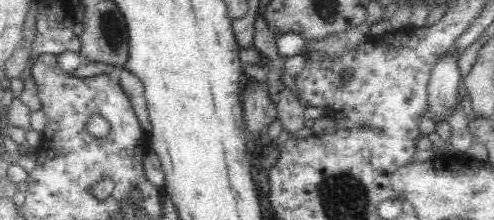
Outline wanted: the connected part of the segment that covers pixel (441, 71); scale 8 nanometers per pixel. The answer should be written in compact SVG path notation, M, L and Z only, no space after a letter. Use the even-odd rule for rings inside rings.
M445 52L433 66L429 82L427 84L427 110L433 111L433 122L446 120L447 116L455 108L461 80L458 68L459 56Z

